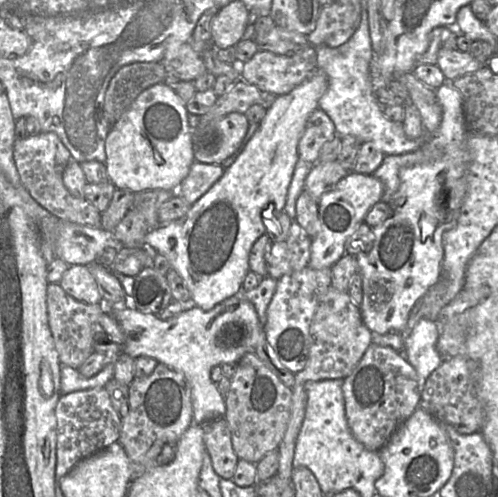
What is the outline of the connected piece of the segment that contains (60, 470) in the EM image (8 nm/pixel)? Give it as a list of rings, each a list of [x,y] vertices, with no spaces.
[[[104,387],[62,394],[55,407],[55,415],[57,419],[56,481],[60,481],[80,460],[119,439],[122,419],[114,409]]]

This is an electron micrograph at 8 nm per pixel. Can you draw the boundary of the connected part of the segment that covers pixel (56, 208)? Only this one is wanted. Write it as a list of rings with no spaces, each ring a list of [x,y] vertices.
[[[40,132],[25,138],[16,138],[13,157],[23,186],[51,215],[62,221],[101,227],[101,212],[83,197],[73,196],[64,185],[63,173],[72,157],[56,133]]]

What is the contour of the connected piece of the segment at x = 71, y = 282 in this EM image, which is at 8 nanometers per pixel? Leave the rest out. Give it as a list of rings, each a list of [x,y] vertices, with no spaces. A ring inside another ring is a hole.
[[[69,265],[59,284],[67,294],[78,301],[86,304],[103,303],[97,281],[87,265]]]

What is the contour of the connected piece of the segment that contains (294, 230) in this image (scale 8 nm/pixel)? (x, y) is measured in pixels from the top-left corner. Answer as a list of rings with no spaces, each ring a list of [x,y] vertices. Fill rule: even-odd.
[[[293,219],[285,240],[273,241],[265,253],[268,276],[278,280],[309,265],[312,237]]]

